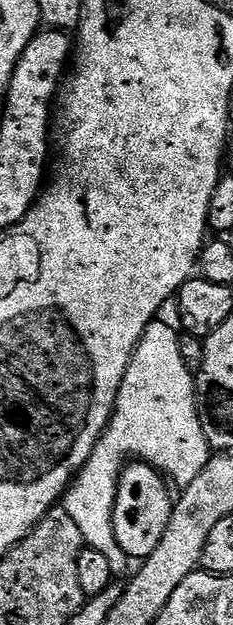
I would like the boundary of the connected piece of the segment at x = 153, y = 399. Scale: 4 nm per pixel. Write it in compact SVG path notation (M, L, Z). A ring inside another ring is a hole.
M155 318L148 330L144 330L142 341L136 346L124 374L110 424L60 501L62 509L80 529L83 545L100 550L116 574L122 574L128 565L128 557L120 550L120 542L116 542L114 529L118 479L127 463L135 460L150 464L163 477L174 479L178 486L185 486L204 470L212 455L198 413L196 376L184 358L180 358L180 332L171 324Z

